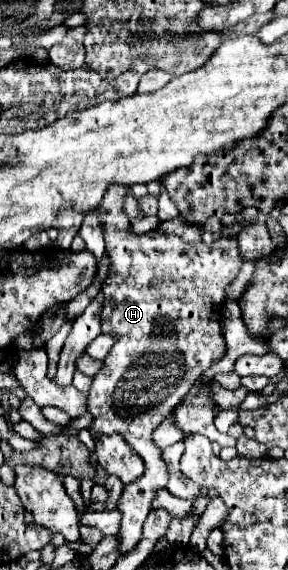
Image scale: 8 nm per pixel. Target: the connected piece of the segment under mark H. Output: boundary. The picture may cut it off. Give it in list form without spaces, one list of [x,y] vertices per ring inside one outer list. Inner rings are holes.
[[[114,185],[114,189],[106,193],[106,201],[102,201],[100,205],[106,253],[112,261],[110,275],[102,285],[102,291],[106,295],[102,311],[102,333],[116,337],[118,343],[114,345],[112,355],[108,355],[108,359],[104,361],[104,367],[94,377],[88,393],[88,411],[94,415],[90,431],[94,435],[122,433],[128,445],[144,459],[144,475],[128,483],[118,501],[118,511],[122,513],[122,529],[118,533],[120,553],[128,553],[130,549],[134,549],[134,545],[138,545],[138,537],[142,537],[142,523],[152,509],[152,501],[160,489],[166,489],[168,483],[168,467],[162,459],[162,449],[154,445],[152,431],[174,411],[174,405],[178,405],[178,401],[190,391],[194,381],[210,367],[210,363],[226,353],[226,341],[220,327],[220,307],[226,301],[226,287],[236,279],[242,265],[240,245],[234,237],[216,239],[212,245],[188,245],[174,235],[162,235],[156,231],[136,235],[130,229],[128,215],[122,213],[126,191],[128,189],[118,189],[118,185]],[[172,337],[188,337],[188,349],[180,347]]]

